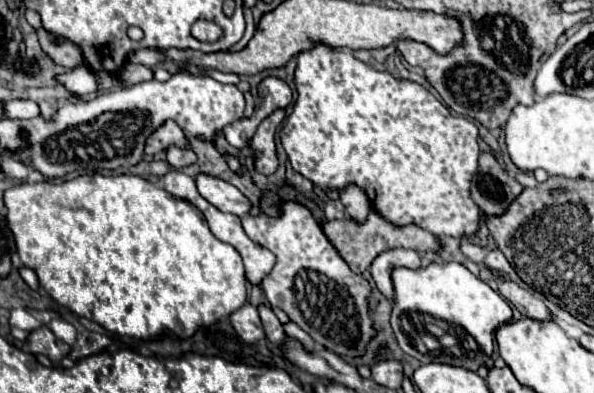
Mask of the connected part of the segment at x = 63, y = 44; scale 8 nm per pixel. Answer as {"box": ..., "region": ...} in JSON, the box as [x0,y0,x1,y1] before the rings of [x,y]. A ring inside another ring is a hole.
{"box":[37,28,83,68],"region":[[[39,28],[39,30],[37,30],[37,36],[39,36],[41,48],[43,48],[57,64],[61,64],[61,66],[65,66],[65,68],[75,68],[75,66],[79,66],[79,64],[83,62],[83,54],[81,54],[81,50],[79,50],[73,42],[63,40],[63,38],[47,32],[45,28]]]}

